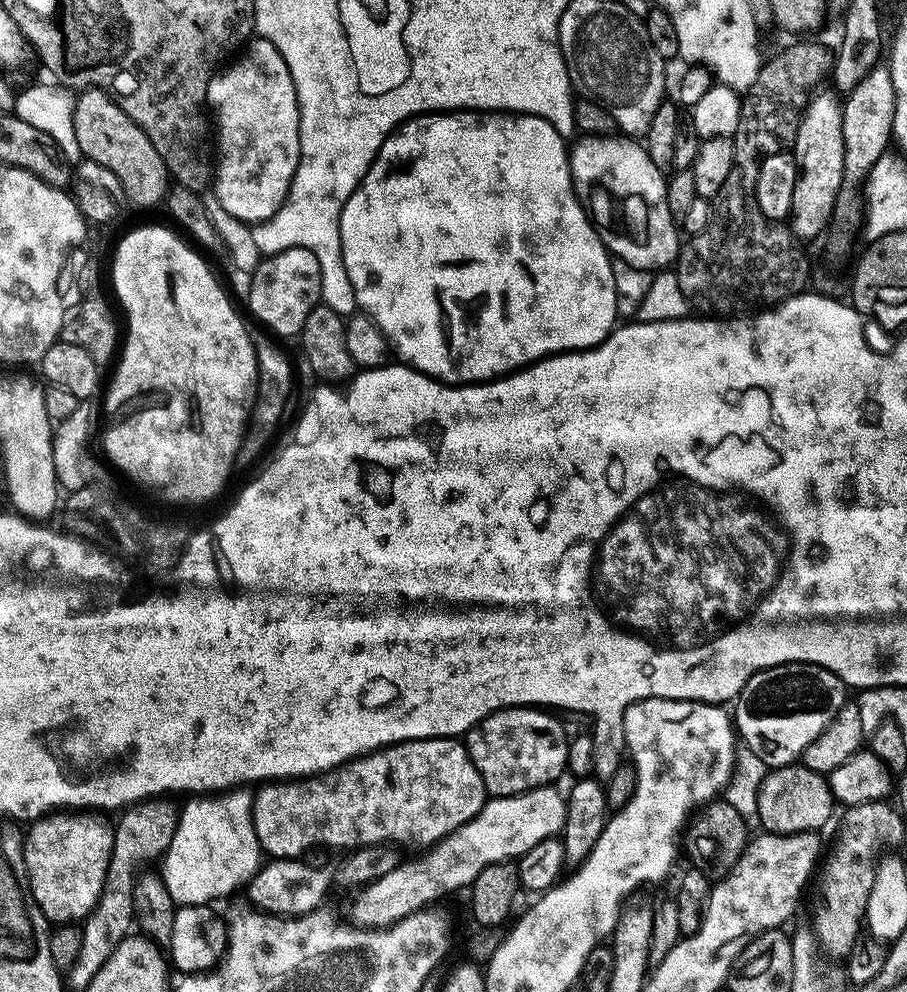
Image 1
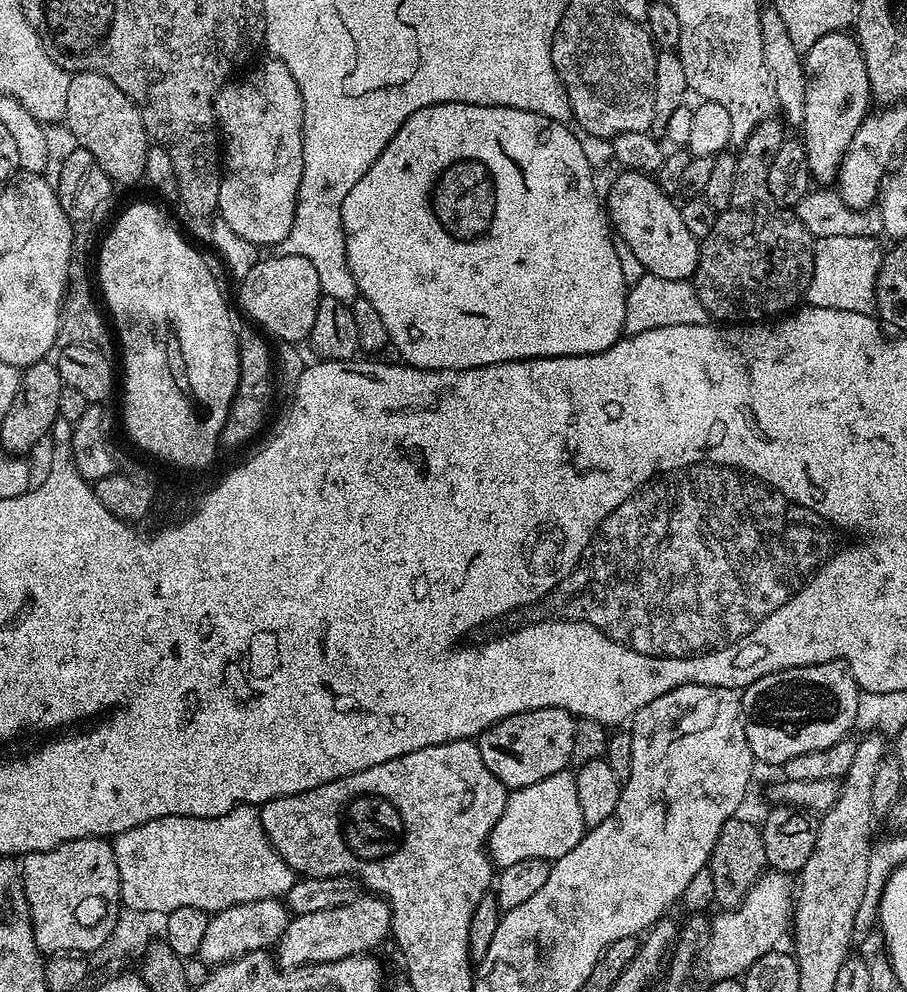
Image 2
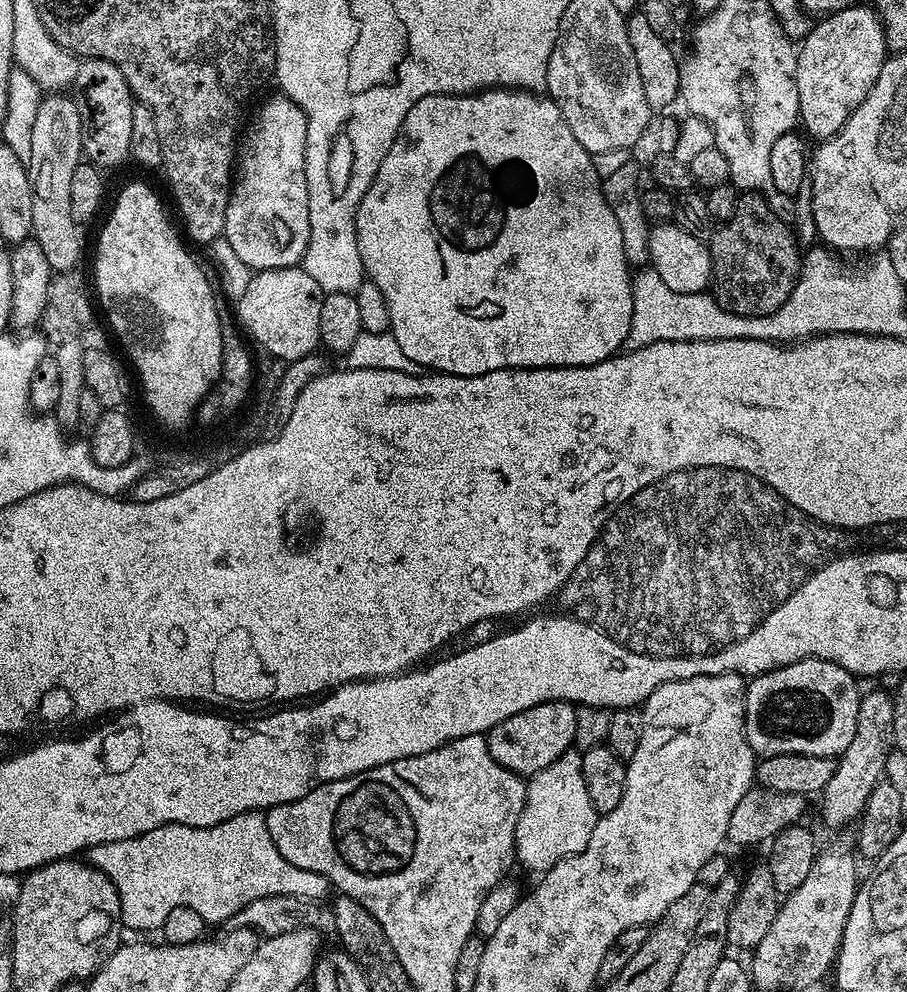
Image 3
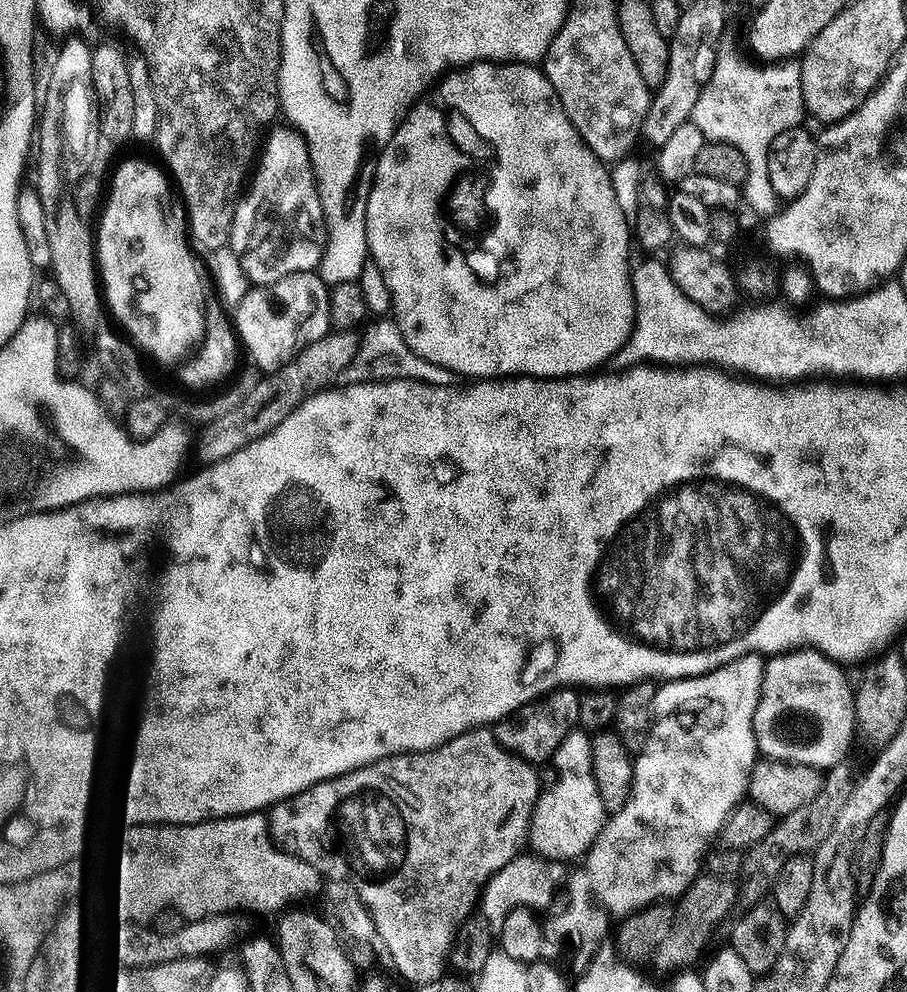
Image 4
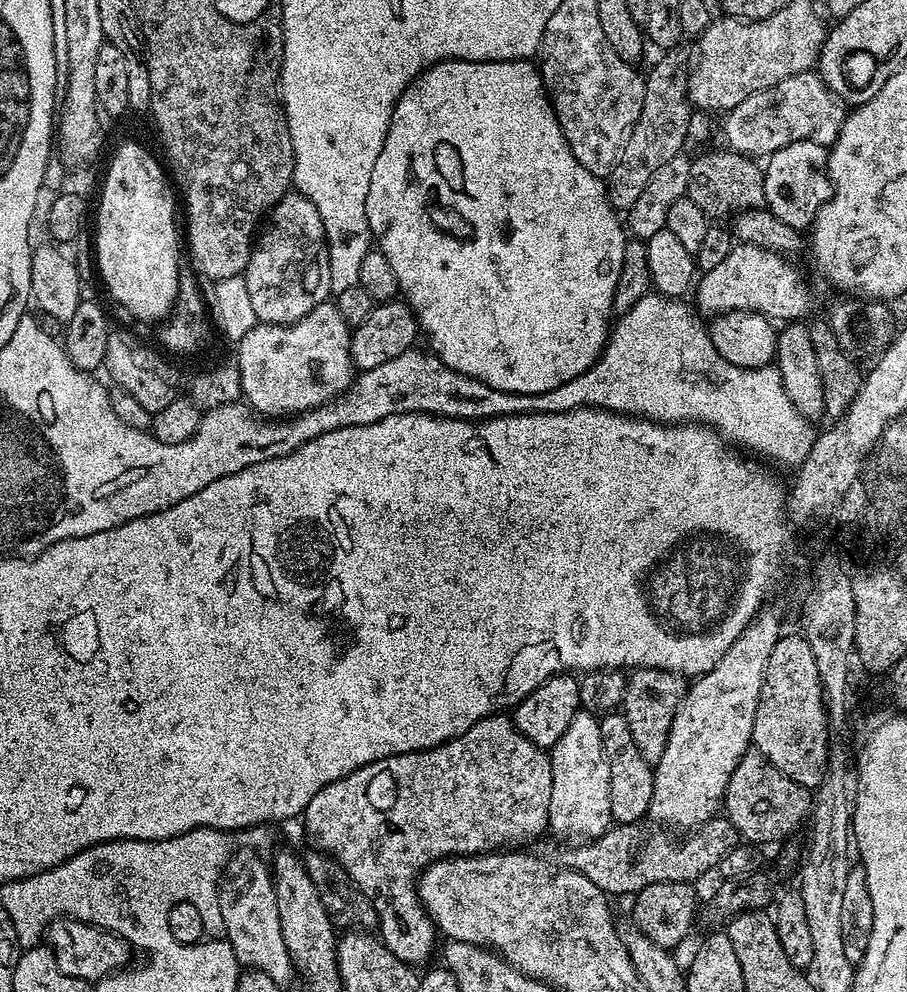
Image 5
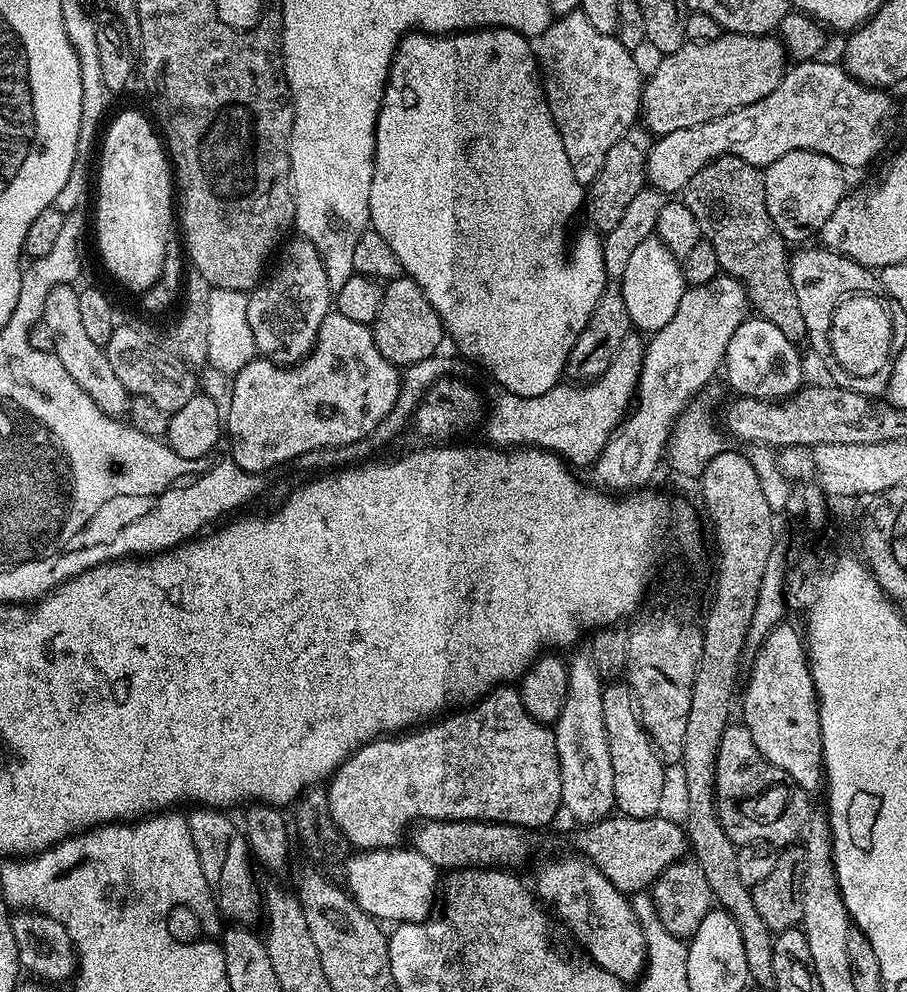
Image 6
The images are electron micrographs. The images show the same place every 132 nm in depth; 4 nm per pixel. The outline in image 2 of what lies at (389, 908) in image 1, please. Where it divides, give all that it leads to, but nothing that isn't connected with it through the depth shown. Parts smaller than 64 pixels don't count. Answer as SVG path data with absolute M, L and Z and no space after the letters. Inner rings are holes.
M565 770L550 774L550 778L542 778L542 782L534 782L534 786L509 791L506 810L502 810L502 818L494 822L486 847L497 869L530 858L555 862L578 846L585 831L582 806L578 803L576 773ZM363 894L345 904L326 906L315 914L292 916L280 943L275 945L274 959L281 969L301 968L307 964L338 962L342 958L371 953L392 931L392 912L388 903L375 894Z

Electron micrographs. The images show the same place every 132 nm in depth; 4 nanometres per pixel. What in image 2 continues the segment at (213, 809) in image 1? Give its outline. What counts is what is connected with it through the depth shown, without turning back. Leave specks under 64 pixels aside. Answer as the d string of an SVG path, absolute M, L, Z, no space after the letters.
M240 804L234 810L222 814L218 818L190 818L189 816L167 816L146 822L134 830L126 830L118 834L111 841L114 850L114 858L118 862L118 874L120 875L120 898L123 907L130 910L152 910L173 912L179 908L197 908L209 914L215 914L226 910L230 906L238 906L242 902L256 902L258 900L275 900L287 897L288 891L296 885L298 876L285 860L274 850L274 846L266 838L266 830L262 830L260 813L251 804Z

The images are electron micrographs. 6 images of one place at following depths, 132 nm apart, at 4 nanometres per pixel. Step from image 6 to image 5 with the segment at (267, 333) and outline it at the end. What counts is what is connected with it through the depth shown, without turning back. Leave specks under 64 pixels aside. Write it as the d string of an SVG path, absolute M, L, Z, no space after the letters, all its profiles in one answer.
M290 190L272 207L262 231L255 237L243 278L246 282L246 290L250 294L250 303L254 306L254 314L257 321L262 324L293 324L306 314L310 314L314 306L329 299L328 240L324 237L322 218L318 218L318 210L314 202L301 196L299 192Z

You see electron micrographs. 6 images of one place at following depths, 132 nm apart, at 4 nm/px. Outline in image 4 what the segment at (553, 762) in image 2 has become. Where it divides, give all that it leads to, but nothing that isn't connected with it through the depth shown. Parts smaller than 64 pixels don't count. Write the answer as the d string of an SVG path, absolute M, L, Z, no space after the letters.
M557 688L547 696L532 700L495 725L498 742L506 750L516 753L533 765L540 766L543 760L544 763L551 761L554 750L562 746L562 738L566 738L566 734L577 727L580 697L581 693L575 688Z

